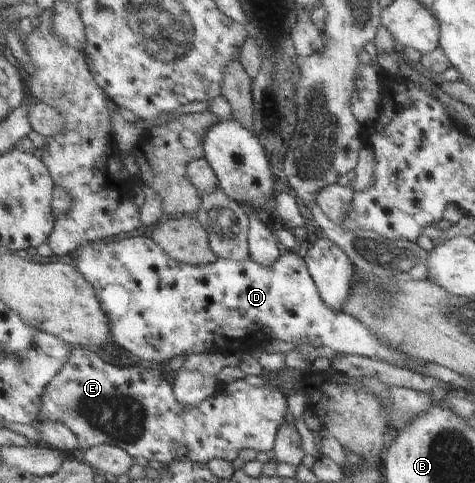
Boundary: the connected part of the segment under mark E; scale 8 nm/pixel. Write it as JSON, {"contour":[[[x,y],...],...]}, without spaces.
{"contour":[[[82,347],[74,348],[71,358],[46,387],[38,423],[58,422],[68,426],[78,437],[79,452],[98,445],[114,445],[124,449],[132,458],[156,460],[161,465],[178,460],[207,463],[214,459],[224,459],[234,462],[239,458],[238,452],[245,448],[272,455],[278,430],[286,422],[288,398],[278,389],[256,387],[238,379],[234,386],[221,386],[216,394],[204,399],[204,402],[182,406],[161,368],[154,369],[145,363],[119,368],[102,360],[96,349]]]}

